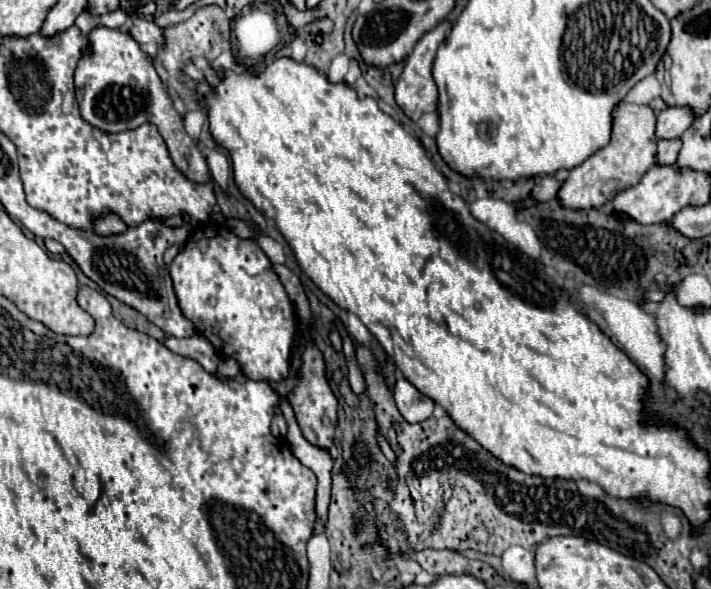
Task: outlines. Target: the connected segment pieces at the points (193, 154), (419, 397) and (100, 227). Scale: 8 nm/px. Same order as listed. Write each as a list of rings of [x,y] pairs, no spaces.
[[[95,27],[87,35],[87,39],[91,41],[93,53],[83,55],[75,71],[77,101],[81,105],[83,119],[109,133],[135,129],[143,123],[153,123],[165,139],[177,169],[195,183],[207,181],[207,161],[193,137],[187,135],[183,115],[175,109],[171,95],[167,93],[161,77],[153,67],[153,61],[141,49],[141,45],[127,31],[109,27]]]
[[[405,377],[397,379],[393,395],[395,395],[397,409],[405,417],[405,421],[421,423],[431,417],[435,403],[429,397],[425,397],[423,393],[419,393]]]
[[[103,213],[99,217],[93,217],[93,229],[99,235],[111,235],[111,233],[123,233],[127,225],[117,213]]]

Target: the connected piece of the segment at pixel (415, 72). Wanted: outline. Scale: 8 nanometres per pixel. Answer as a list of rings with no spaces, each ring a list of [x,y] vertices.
[[[447,21],[439,23],[435,29],[427,31],[415,45],[413,53],[405,59],[405,67],[403,67],[403,73],[395,85],[395,101],[397,105],[405,111],[405,115],[413,121],[417,121],[425,111],[435,111],[437,109],[437,89],[435,89],[435,83],[431,79],[431,65],[433,65],[433,59],[435,59],[435,53],[437,53],[437,47],[443,43],[445,35],[451,31],[451,25]]]

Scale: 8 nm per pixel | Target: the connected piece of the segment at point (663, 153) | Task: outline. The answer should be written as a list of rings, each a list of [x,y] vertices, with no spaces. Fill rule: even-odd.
[[[661,139],[657,143],[657,155],[655,155],[657,161],[655,163],[657,165],[675,165],[679,149],[681,149],[679,139]]]

